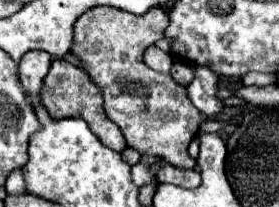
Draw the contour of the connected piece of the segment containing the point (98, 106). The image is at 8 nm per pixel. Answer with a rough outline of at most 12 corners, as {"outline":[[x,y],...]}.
{"outline":[[55,59],[39,91],[53,119],[81,117],[103,145],[127,149],[83,69]]}

